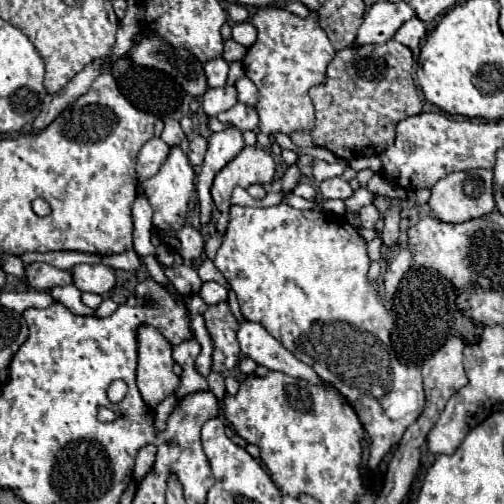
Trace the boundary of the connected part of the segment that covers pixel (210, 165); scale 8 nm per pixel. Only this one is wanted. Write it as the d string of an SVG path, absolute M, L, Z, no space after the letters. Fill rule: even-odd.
M227 128L221 132L211 134L209 138L209 148L201 166L201 172L197 176L197 192L199 192L199 204L201 204L201 222L209 222L211 210L213 210L213 200L211 200L211 184L213 178L219 170L225 168L241 150L245 148L243 142L243 132L239 128Z

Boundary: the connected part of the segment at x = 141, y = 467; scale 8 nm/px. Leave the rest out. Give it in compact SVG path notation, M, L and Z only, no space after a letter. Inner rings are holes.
M149 444L149 446L145 446L145 448L141 448L139 450L139 454L137 454L137 462L135 462L135 470L133 470L133 480L135 480L135 484L139 484L143 478L145 478L145 472L149 472L149 468L153 466L153 462L155 462L155 446L153 444Z

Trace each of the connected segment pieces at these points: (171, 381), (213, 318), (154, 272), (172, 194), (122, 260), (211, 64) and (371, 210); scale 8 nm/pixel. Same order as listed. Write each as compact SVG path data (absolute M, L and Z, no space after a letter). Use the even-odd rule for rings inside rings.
M141 326L139 334L139 366L137 388L147 406L155 408L179 386L179 376L173 372L171 344L153 326Z
M227 302L217 306L209 306L203 314L207 330L213 338L215 352L213 352L213 372L229 372L239 364L241 348L237 342L237 328L239 322L229 310Z
M145 256L145 258L143 258L143 264L147 266L147 270L149 270L149 274L151 274L151 278L153 278L155 282L159 282L159 284L163 284L163 286L169 286L169 280L167 280L167 276L163 274L157 258Z
M171 148L171 154L167 158L167 162L161 166L161 170L141 182L141 188L145 190L155 214L153 214L153 226L159 228L163 234L165 234L165 242L173 248L173 250L179 250L179 240L177 240L177 230L183 228L187 224L187 206L189 206L189 198L195 190L195 172L193 172L193 166L189 164L189 158L181 152L181 148Z
M129 250L129 252L123 252L123 254L117 254L117 256L105 256L101 258L101 262L109 268L121 268L121 270L137 270L139 264L141 264L141 258Z
M217 58L217 60L205 62L203 68L205 68L205 74L207 74L209 88L225 86L225 82L227 82L227 72L229 72L229 62L225 62L223 58Z
M369 204L369 206L363 206L359 210L359 218L361 218L363 228L375 228L375 222L379 220L379 212L373 204Z

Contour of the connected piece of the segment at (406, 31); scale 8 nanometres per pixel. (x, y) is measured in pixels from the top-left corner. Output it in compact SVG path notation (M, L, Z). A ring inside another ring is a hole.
M411 18L411 20L407 20L407 22L395 32L393 38L395 38L397 42L405 44L407 48L415 50L415 48L421 44L421 38L425 36L425 32L427 32L425 22L421 22L419 18Z

